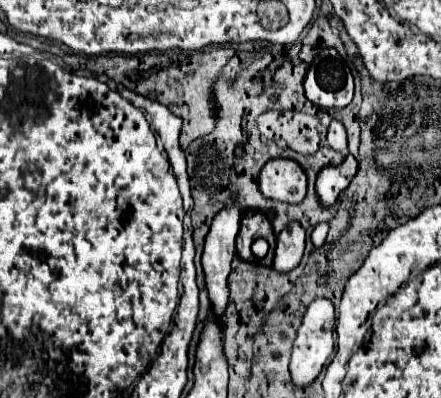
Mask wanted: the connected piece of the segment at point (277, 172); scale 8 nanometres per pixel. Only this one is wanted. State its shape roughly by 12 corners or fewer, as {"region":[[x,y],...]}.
{"region":[[275,158],[259,174],[269,200],[299,204],[307,178],[299,164]]}

